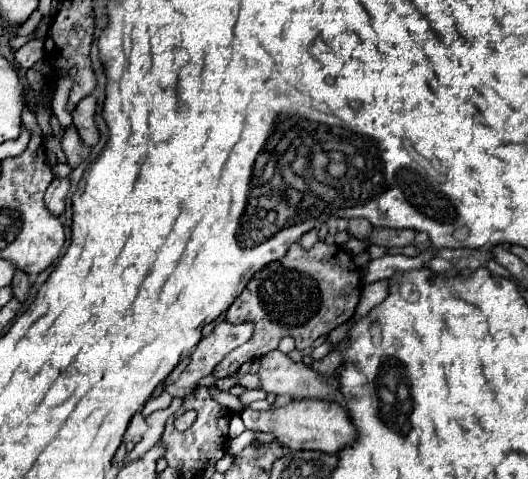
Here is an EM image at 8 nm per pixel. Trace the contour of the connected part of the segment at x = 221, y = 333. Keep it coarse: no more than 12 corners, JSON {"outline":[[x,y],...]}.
{"outline":[[219,322],[165,390],[191,396],[199,380],[253,334],[253,322]]}

